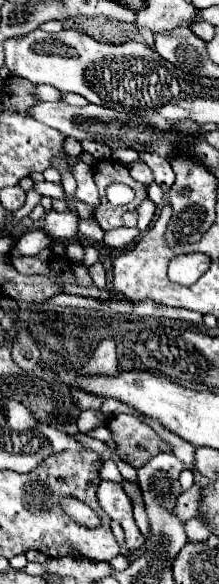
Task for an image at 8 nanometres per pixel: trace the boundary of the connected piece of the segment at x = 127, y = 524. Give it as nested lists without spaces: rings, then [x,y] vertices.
[[[101,482],[97,498],[99,498],[101,508],[109,514],[109,518],[121,522],[121,526],[125,530],[127,550],[129,552],[137,550],[145,542],[145,538],[141,536],[141,532],[133,520],[133,506],[131,506],[131,500],[125,494],[123,486],[115,484],[115,482]]]

